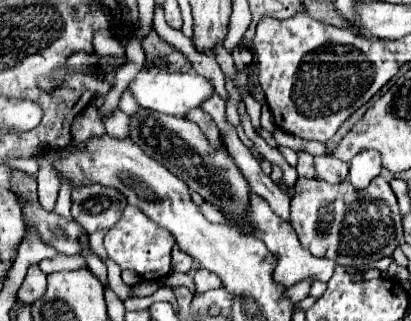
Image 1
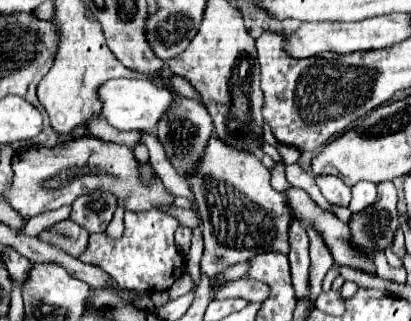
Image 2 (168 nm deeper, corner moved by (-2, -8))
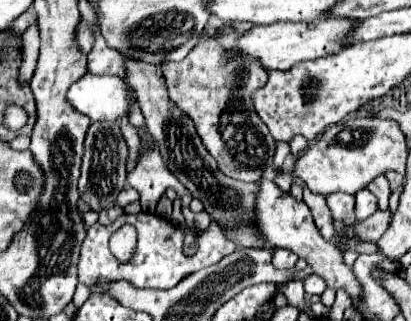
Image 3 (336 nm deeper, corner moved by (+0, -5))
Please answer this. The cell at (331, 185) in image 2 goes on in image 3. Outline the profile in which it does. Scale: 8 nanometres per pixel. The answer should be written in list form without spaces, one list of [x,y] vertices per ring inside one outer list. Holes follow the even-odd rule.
[[[330,193],[326,195],[326,203],[332,211],[332,217],[338,223],[344,225],[354,225],[354,195],[348,193]]]

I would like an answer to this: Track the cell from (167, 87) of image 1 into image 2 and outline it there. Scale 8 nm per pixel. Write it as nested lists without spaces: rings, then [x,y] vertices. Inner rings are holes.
[[[112,78],[98,88],[98,100],[102,102],[102,116],[110,126],[118,130],[154,132],[158,120],[170,108],[172,94],[146,78]]]

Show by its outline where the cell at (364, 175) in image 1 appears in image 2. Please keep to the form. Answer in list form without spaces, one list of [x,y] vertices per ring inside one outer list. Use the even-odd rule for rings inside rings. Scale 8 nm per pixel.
[[[360,182],[352,186],[352,202],[350,202],[350,212],[362,212],[376,200],[376,186],[372,182]]]

